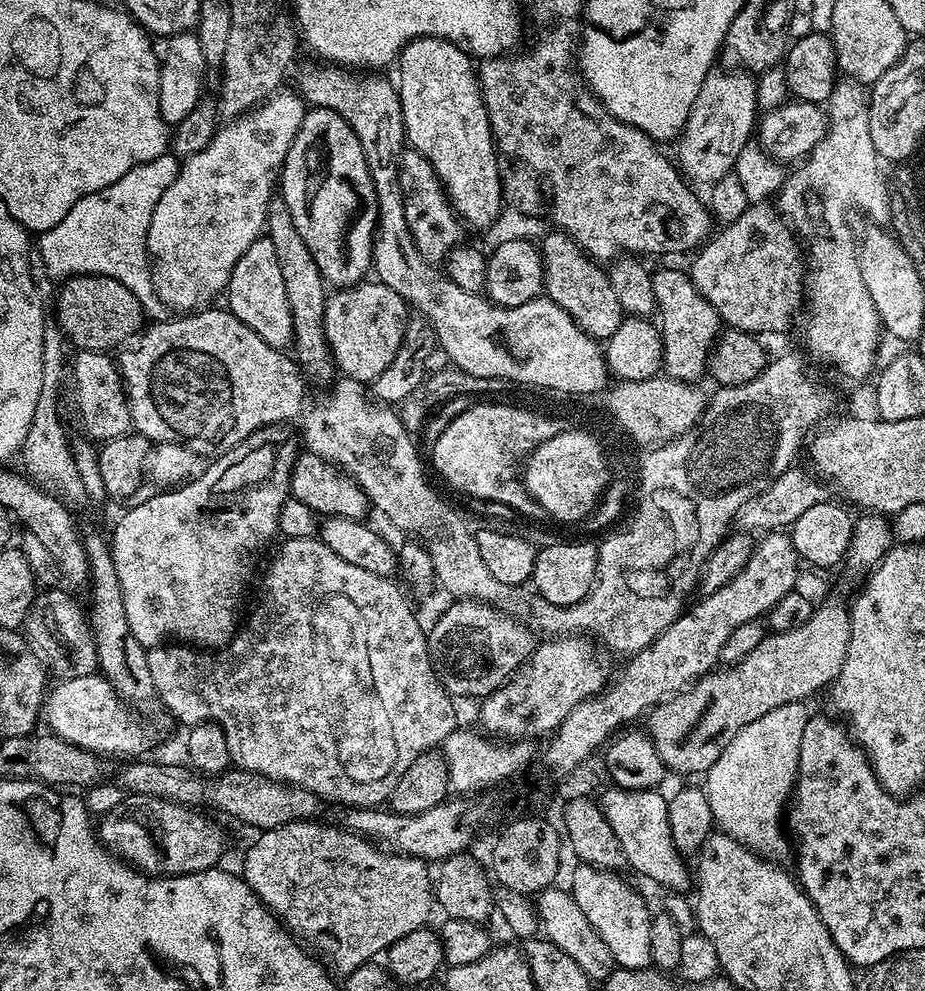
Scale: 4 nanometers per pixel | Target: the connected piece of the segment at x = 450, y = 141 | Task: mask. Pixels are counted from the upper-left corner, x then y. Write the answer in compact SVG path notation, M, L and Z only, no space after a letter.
M419 36L416 40L411 40L409 44L406 44L399 54L398 65L400 64L400 80L398 79L398 91L400 93L400 105L403 108L404 134L407 143L415 151L422 153L434 166L440 178L440 183L444 185L444 190L449 194L449 199L452 201L453 207L458 211L460 218L465 223L470 224L472 222L478 228L488 228L499 218L500 203L503 205L506 197L502 183L502 172L500 176L500 164L496 161L496 156L498 157L498 145L492 134L490 118L484 105L484 95L480 92L478 72L474 64L472 68L472 63L474 63L473 57L461 45L451 44L449 40L440 40L437 36Z

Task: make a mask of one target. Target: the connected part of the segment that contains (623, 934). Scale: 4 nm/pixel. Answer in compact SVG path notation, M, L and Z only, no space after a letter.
M580 864L571 869L572 885L570 885L570 891L574 902L578 902L582 914L586 914L586 919L590 921L590 926L594 926L594 930L598 930L602 942L606 942L606 946L612 955L613 965L618 968L642 970L649 967L652 962L650 958L650 926L654 912L653 909L648 909L647 902L622 877L623 875L615 872L603 872L601 868L592 868L589 864Z

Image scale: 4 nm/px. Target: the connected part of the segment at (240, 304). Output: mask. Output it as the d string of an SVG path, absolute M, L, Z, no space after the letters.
M270 239L255 240L250 250L246 250L242 258L238 258L226 289L227 296L227 311L236 315L246 326L250 326L250 330L258 333L267 344L284 350L293 343L290 300L287 298L277 251Z

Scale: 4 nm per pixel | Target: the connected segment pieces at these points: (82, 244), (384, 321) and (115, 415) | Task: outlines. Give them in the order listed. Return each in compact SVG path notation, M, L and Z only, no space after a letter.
M165 154L134 166L122 174L118 182L94 194L86 194L73 206L70 214L58 222L58 226L39 233L38 259L46 266L47 279L63 282L70 276L81 274L109 276L122 282L122 286L126 286L126 290L138 298L145 313L152 314L155 308L159 309L161 303L152 284L148 231L154 206L158 206L158 198L166 194L166 186L174 182L180 165L181 161L175 155Z
M361 282L333 291L325 302L324 334L331 349L331 359L340 366L343 375L365 386L383 374L394 362L409 331L410 305L390 286L379 282Z
M103 352L75 353L76 361L70 364L70 380L76 383L76 404L80 407L80 424L93 441L112 440L115 436L129 435L132 415L128 409L126 389L120 379L120 369L111 355Z

